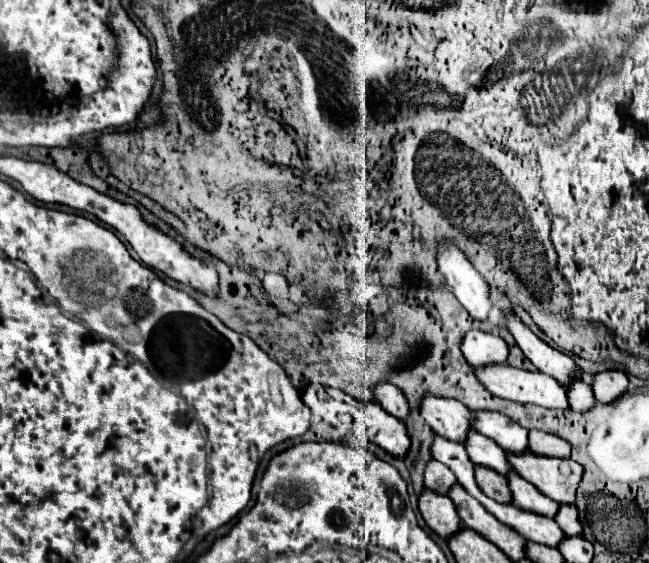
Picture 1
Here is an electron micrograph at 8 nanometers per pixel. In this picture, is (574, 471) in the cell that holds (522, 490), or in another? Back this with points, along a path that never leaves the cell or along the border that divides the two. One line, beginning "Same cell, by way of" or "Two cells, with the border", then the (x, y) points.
Two cells, with the border (514, 473), (522, 476), (522, 479), (533, 484), (539, 492), (542, 492), (560, 505)

